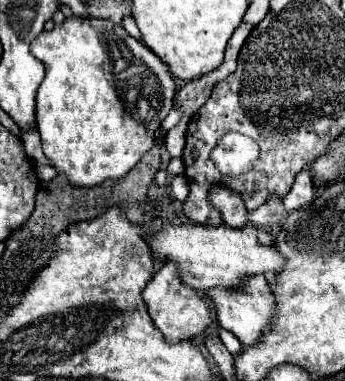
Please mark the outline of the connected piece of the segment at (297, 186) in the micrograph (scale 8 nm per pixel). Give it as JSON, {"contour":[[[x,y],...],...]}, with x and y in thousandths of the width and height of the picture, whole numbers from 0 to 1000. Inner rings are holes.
{"contour":[[[878,444],[878,449],[861,454],[843,501],[820,517],[820,538],[826,538],[832,554],[849,554],[849,549],[867,549],[872,538],[896,533],[901,522],[907,522],[901,454],[890,454],[890,444]]]}

